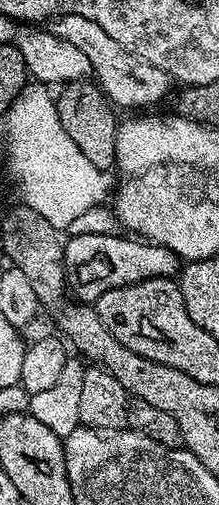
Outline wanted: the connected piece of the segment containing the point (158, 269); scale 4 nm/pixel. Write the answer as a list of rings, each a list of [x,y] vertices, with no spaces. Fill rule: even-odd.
[[[110,233],[66,238],[63,246],[63,265],[67,268],[67,284],[73,287],[74,296],[80,302],[94,303],[110,289],[141,283],[154,277],[174,278],[180,272],[181,258],[171,249],[136,239],[131,235],[119,236]]]

